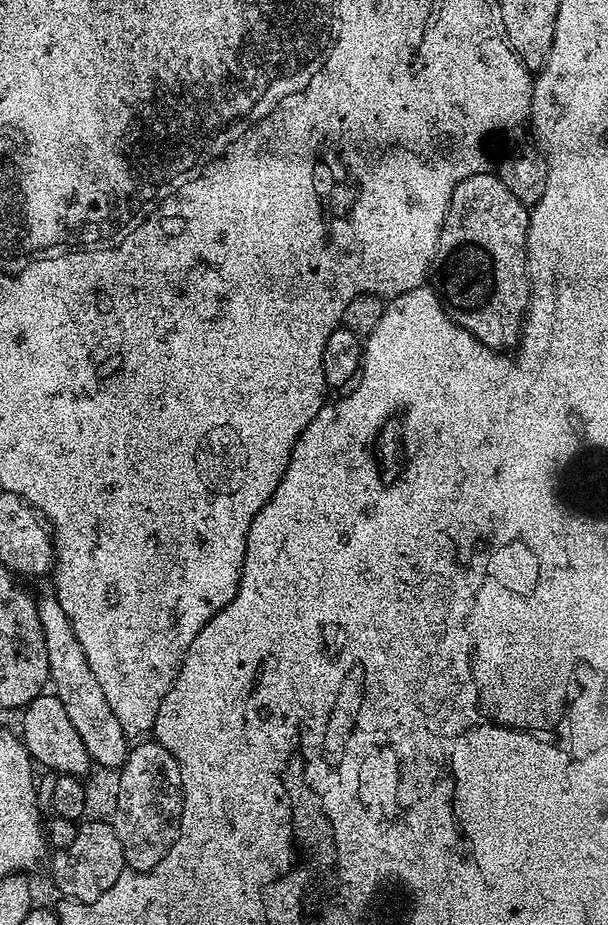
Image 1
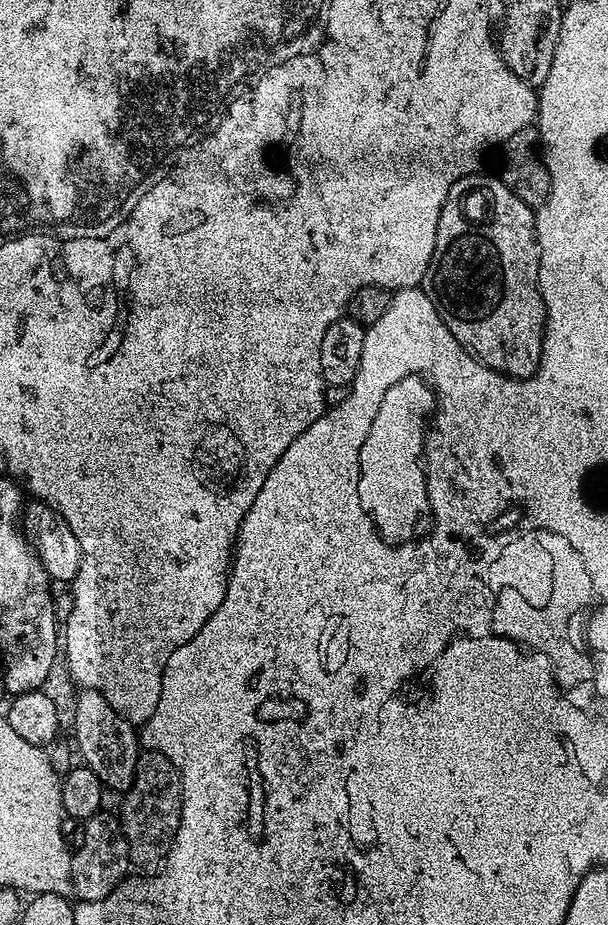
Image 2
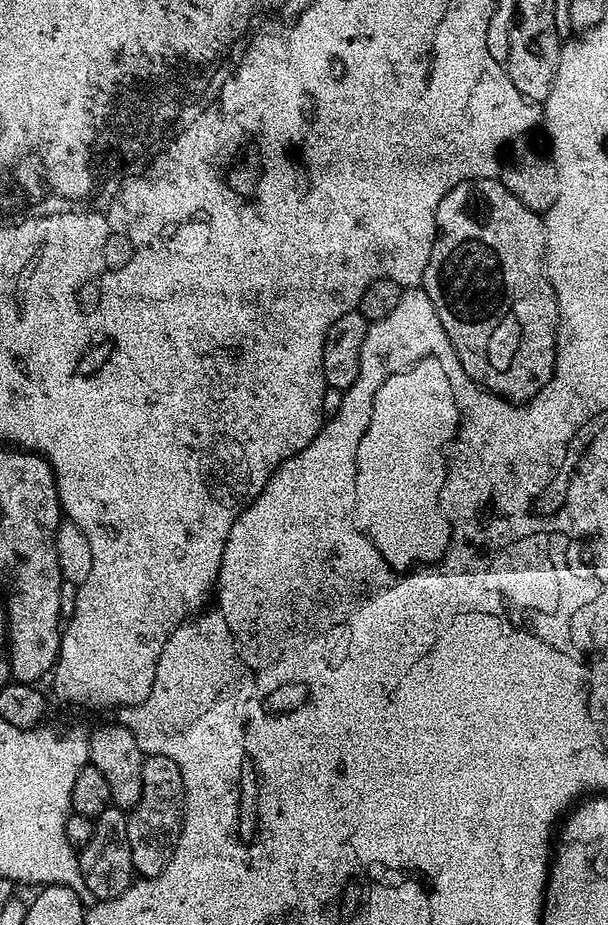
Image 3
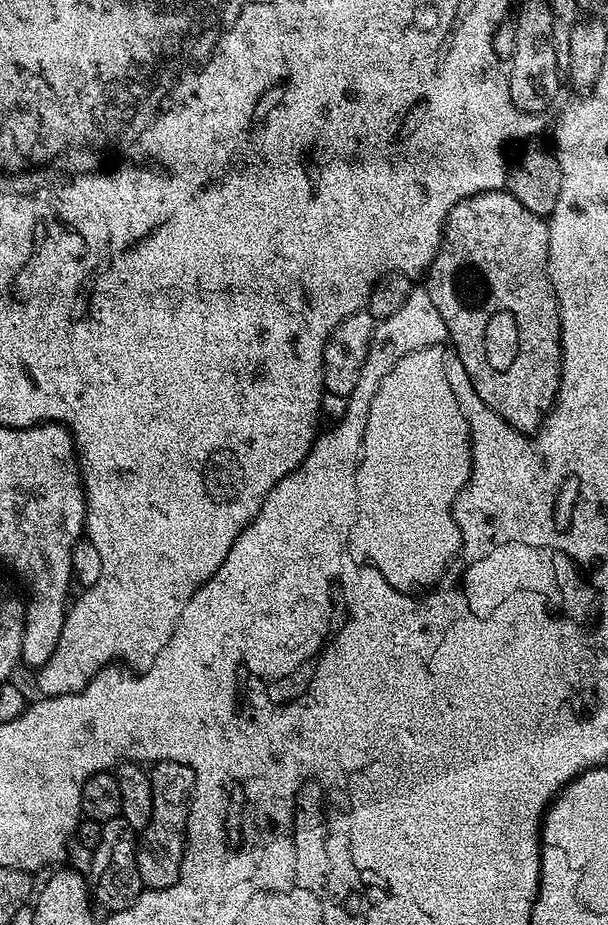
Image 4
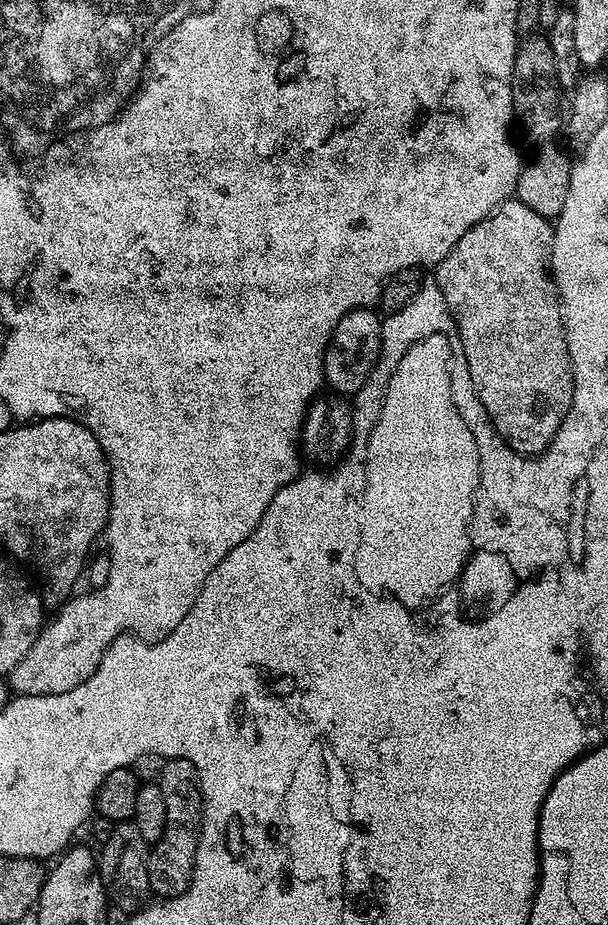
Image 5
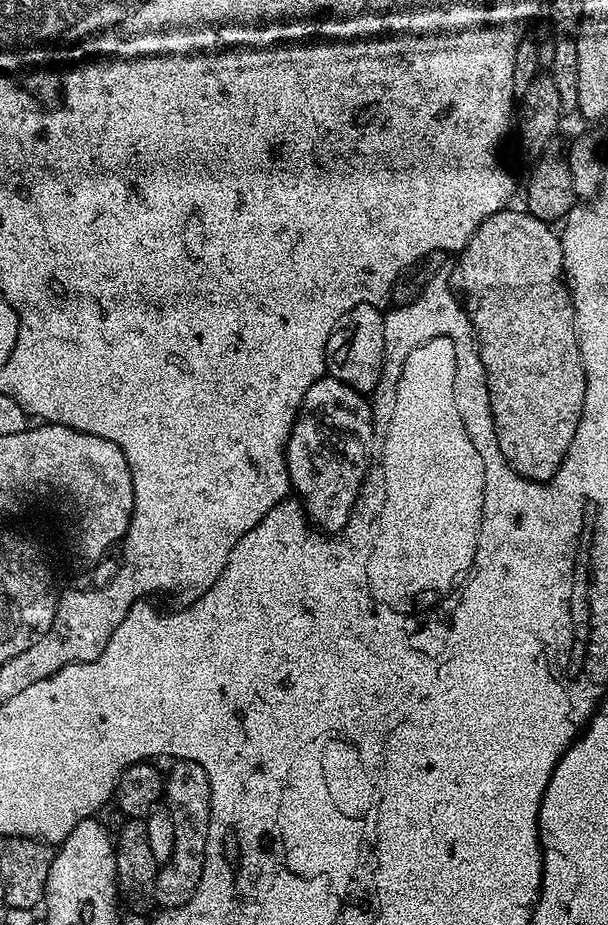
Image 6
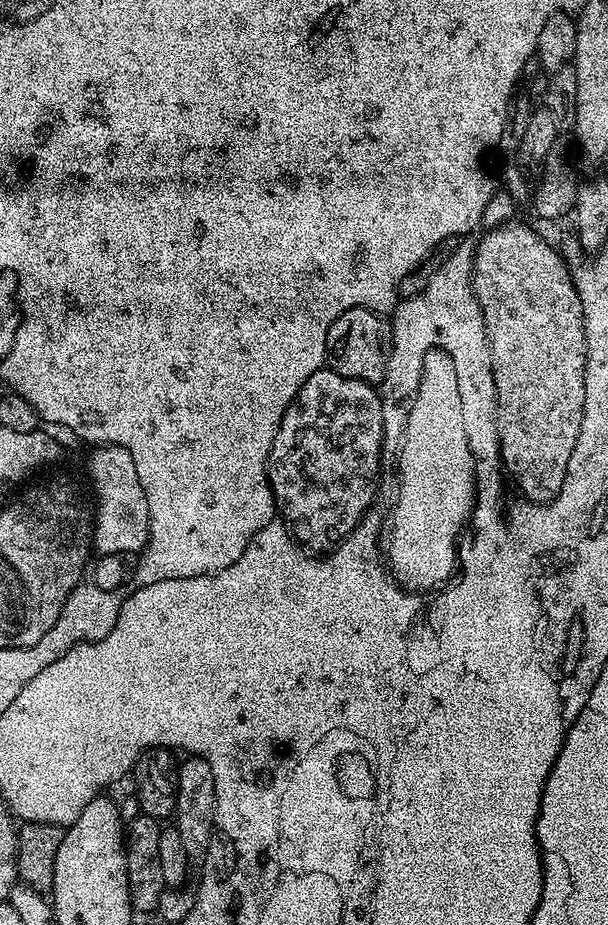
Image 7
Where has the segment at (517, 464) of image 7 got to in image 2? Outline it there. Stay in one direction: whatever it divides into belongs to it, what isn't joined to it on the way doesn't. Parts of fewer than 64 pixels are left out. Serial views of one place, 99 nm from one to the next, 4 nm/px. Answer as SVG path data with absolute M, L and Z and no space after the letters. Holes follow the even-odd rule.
M484 175L467 176L450 186L450 194L446 194L446 202L440 207L434 254L422 287L450 334L463 348L503 376L529 380L542 359L546 318L538 282L540 247L536 245L536 214L500 181L499 175Z

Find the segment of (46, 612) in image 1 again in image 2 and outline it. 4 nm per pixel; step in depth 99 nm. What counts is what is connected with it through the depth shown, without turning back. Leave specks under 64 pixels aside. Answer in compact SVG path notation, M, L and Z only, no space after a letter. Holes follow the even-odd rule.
M80 688L76 705L72 708L72 732L76 735L76 748L80 751L83 767L94 770L109 793L123 794L134 782L138 758L142 751L137 729L119 716L96 690Z

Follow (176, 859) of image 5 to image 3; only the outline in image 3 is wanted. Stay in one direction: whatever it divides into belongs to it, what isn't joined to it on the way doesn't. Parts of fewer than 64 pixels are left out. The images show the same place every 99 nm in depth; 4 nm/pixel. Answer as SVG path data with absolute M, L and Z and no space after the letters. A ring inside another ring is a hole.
M145 756L142 766L142 798L127 813L132 867L141 877L157 876L166 870L180 837L184 821L184 783L178 762L165 756Z

